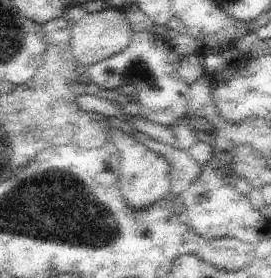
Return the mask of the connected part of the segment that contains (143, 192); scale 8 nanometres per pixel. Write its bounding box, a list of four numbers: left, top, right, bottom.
[109,123,171,211]

